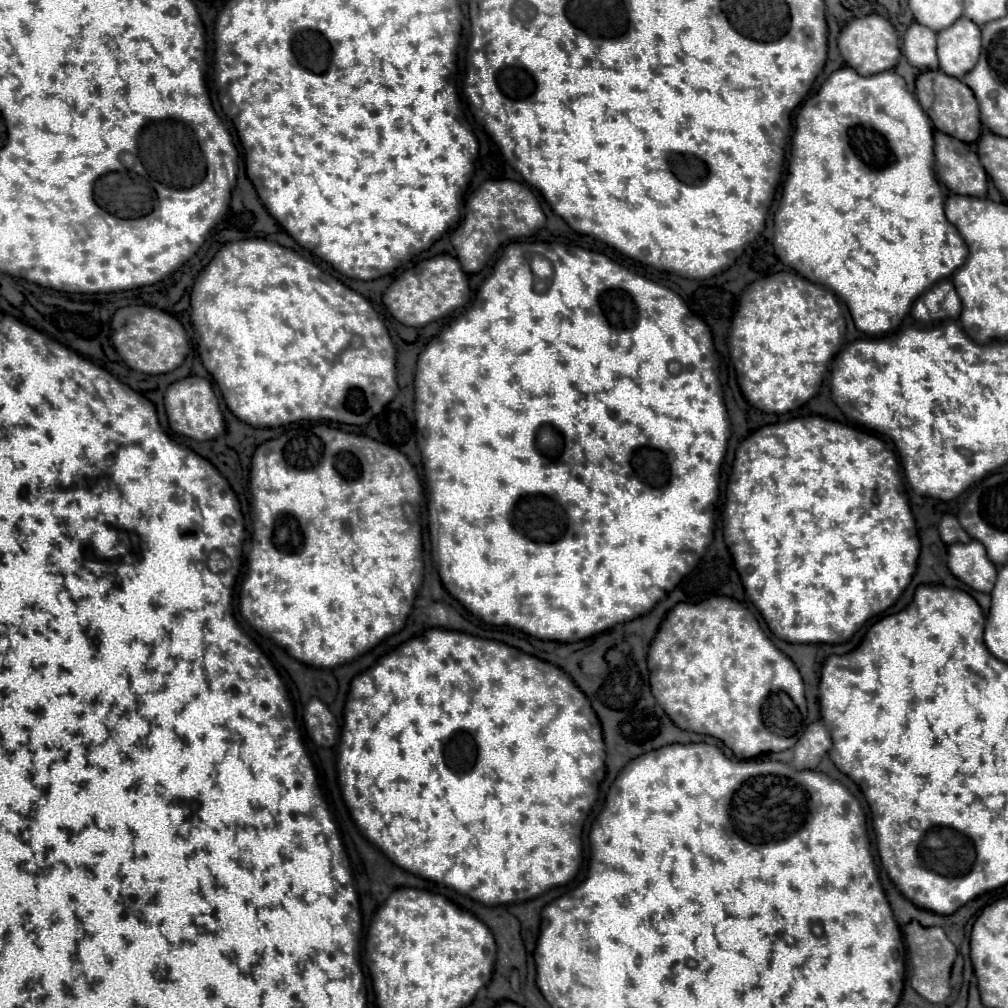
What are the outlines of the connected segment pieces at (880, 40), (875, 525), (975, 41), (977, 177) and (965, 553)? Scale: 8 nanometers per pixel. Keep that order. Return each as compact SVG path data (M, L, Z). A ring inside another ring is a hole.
M870 14L870 16L850 20L840 32L838 50L840 50L842 58L846 60L846 64L850 68L854 68L856 72L860 72L862 76L892 70L896 66L896 60L900 58L898 34L896 34L894 26L886 18L882 18L878 14Z
M802 416L788 422L768 424L742 440L742 444L736 450L730 482L726 486L724 528L726 528L724 542L734 558L736 570L740 572L742 584L752 604L760 610L774 636L786 642L800 642L800 644L808 644L808 642L838 644L848 640L862 626L862 622L866 622L874 614L884 612L898 600L902 590L910 584L920 554L918 530L908 500L904 496L904 482L900 476L900 466L896 456L886 448L886 444L880 438L822 416Z
M960 18L952 28L946 28L938 34L938 60L940 70L962 78L968 70L974 68L980 56L980 28L968 20Z
M934 132L936 174L946 188L964 196L986 196L988 176L970 144L964 144L944 132Z
M970 540L968 544L952 544L948 548L948 568L956 578L960 578L970 588L980 592L992 592L992 584L996 582L996 566L988 560L984 546L978 540Z

